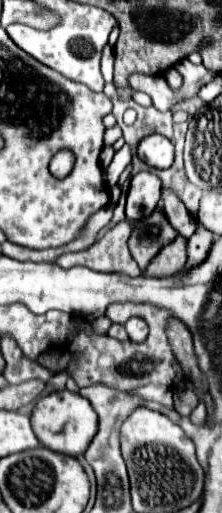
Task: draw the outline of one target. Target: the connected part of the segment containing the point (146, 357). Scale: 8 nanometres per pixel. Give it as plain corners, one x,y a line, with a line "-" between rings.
122,302
110,305
105,315
113,323
126,323
132,316
142,316
150,326
148,340
144,340
140,344
132,342
132,340
118,342
108,336
94,336
92,326
88,322
82,324
70,342
70,350
74,354
78,354
78,360
80,360
78,368
74,372
74,380
80,388
86,388
90,384
106,384
106,386
118,388
118,390
132,390
132,388
146,386
146,384
162,384
166,388
178,388
184,382
184,370
182,370
178,358
174,356
168,336
166,336
168,322
174,318
170,310
158,308
154,304

